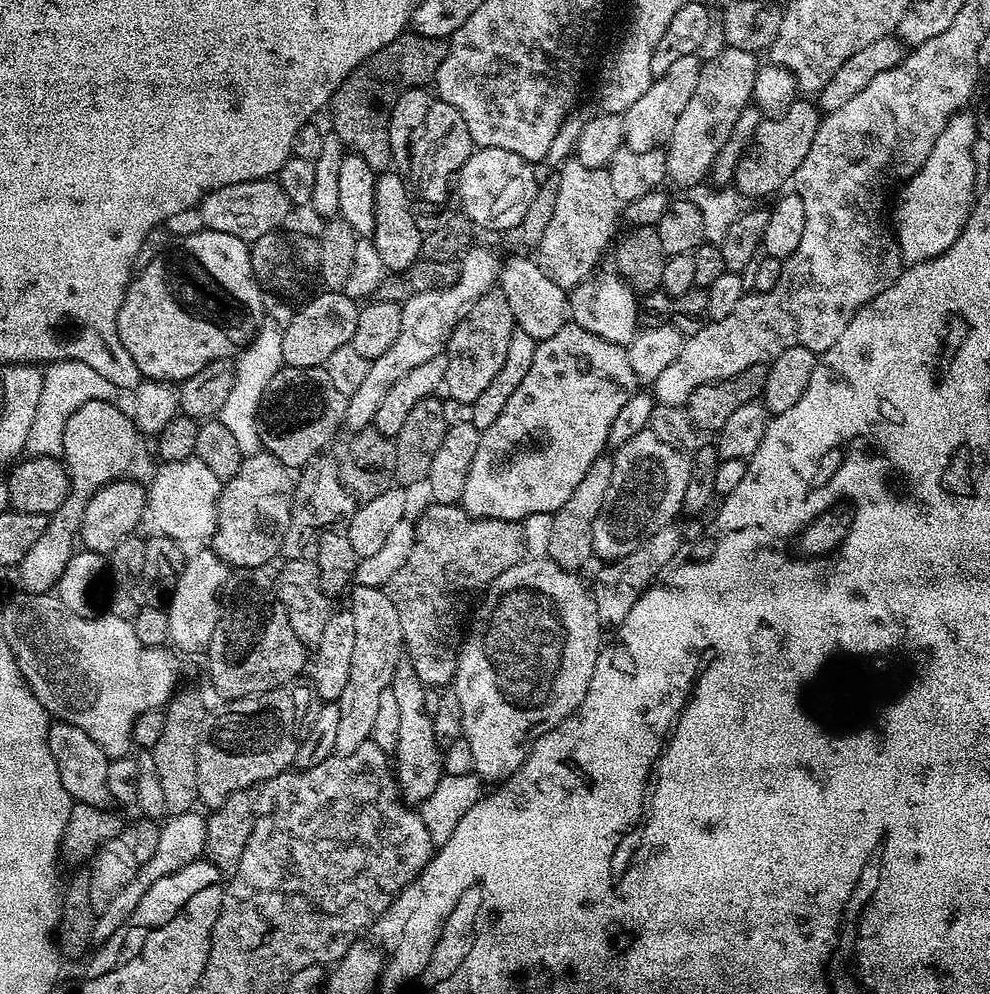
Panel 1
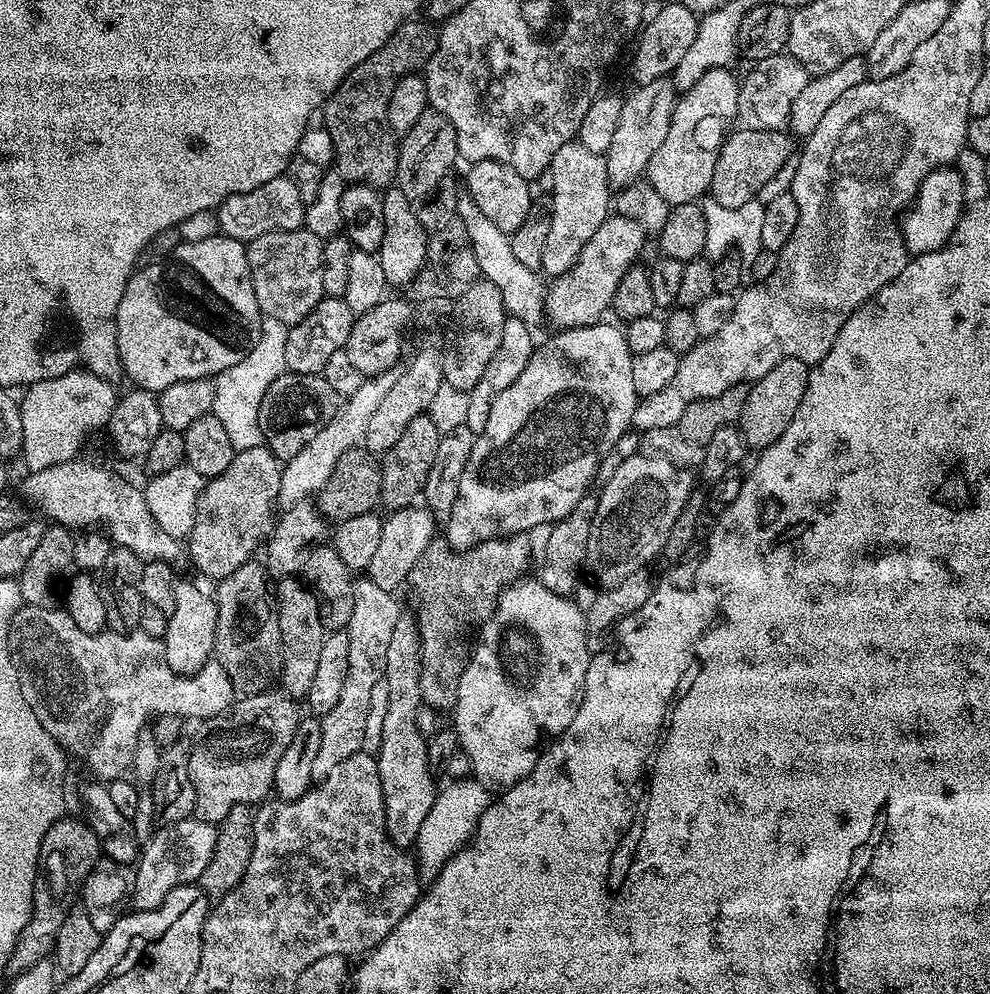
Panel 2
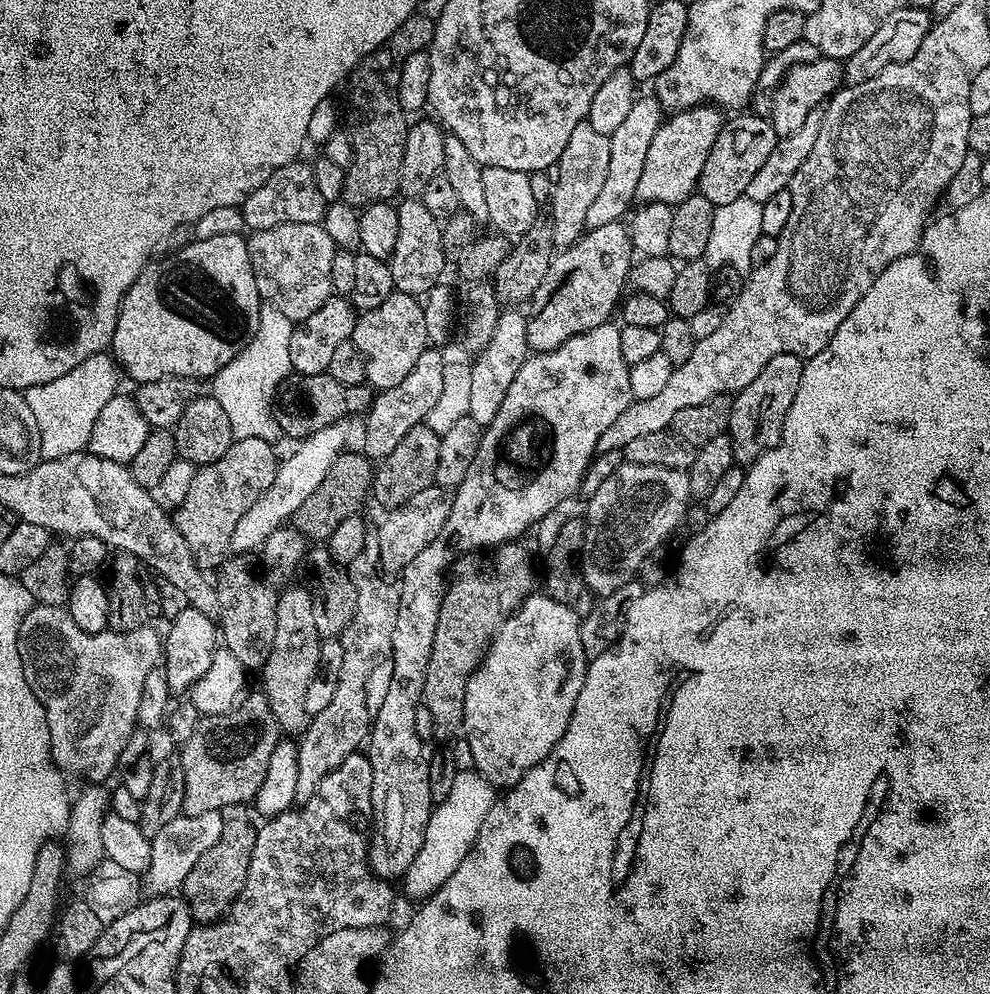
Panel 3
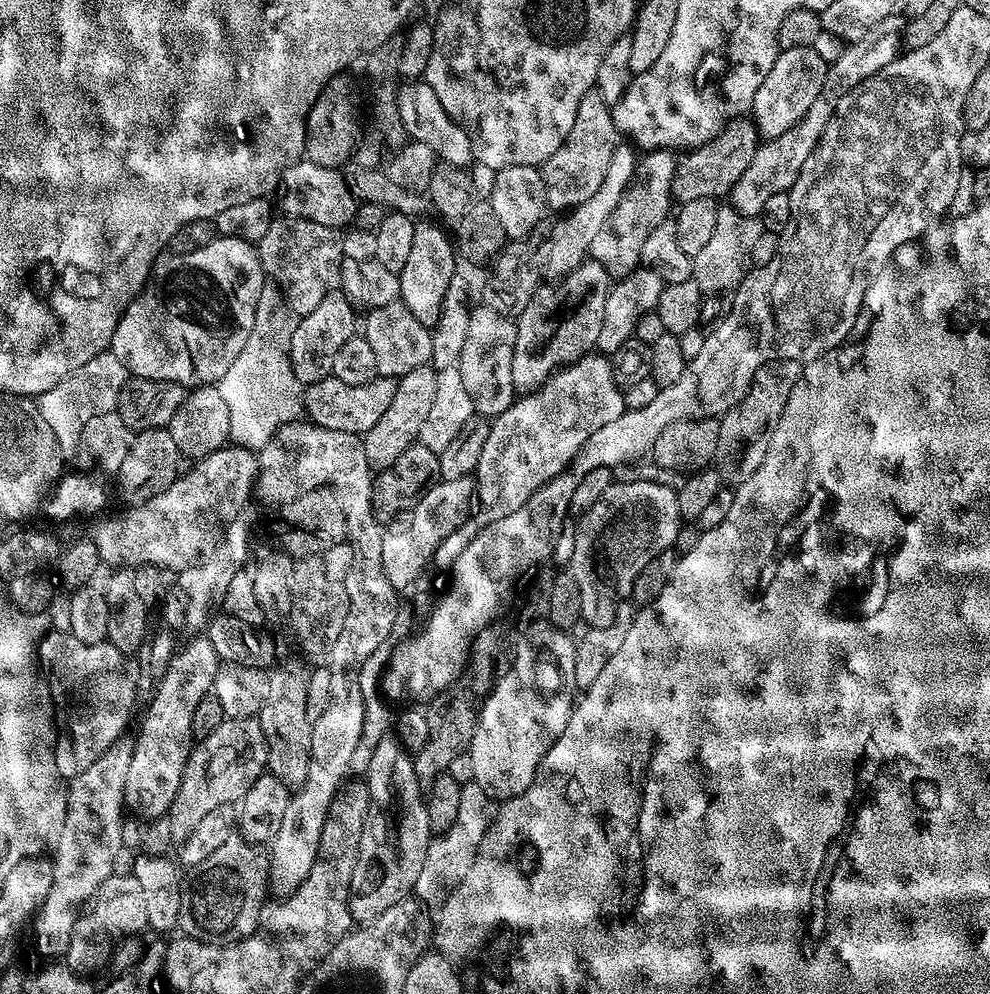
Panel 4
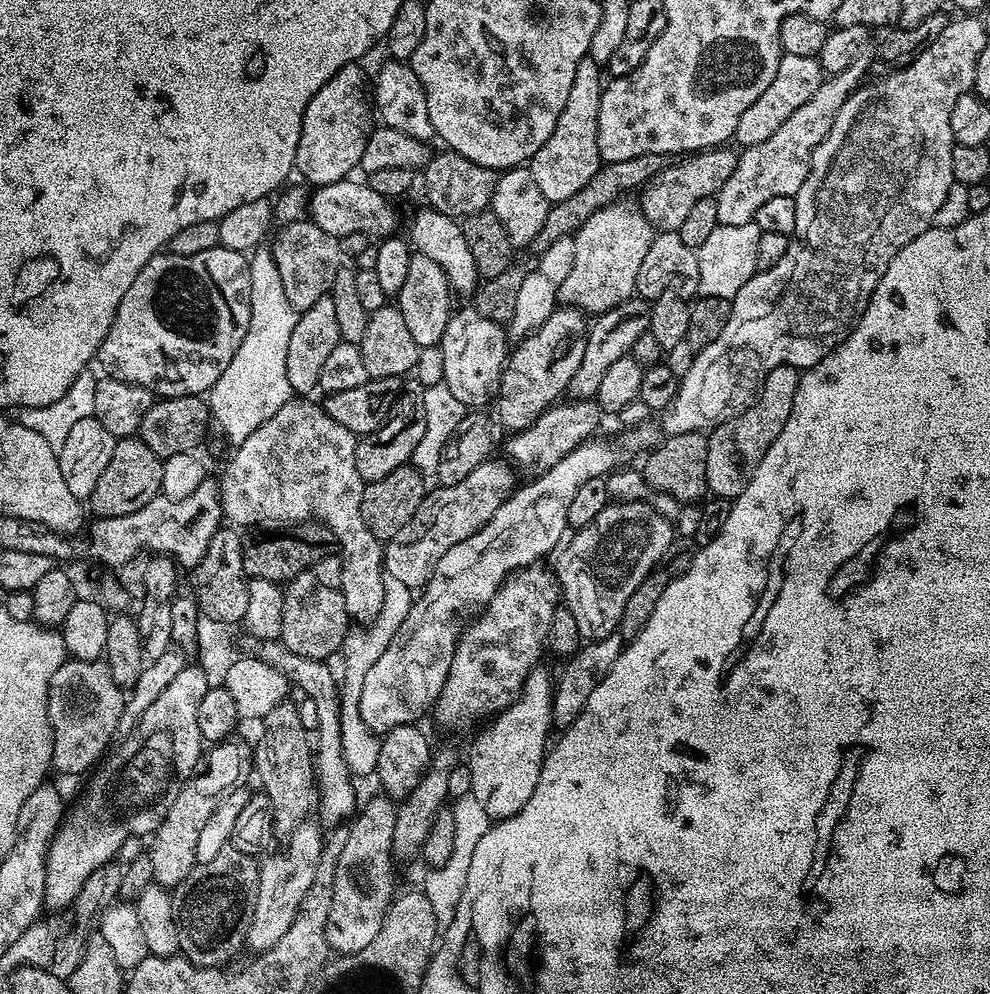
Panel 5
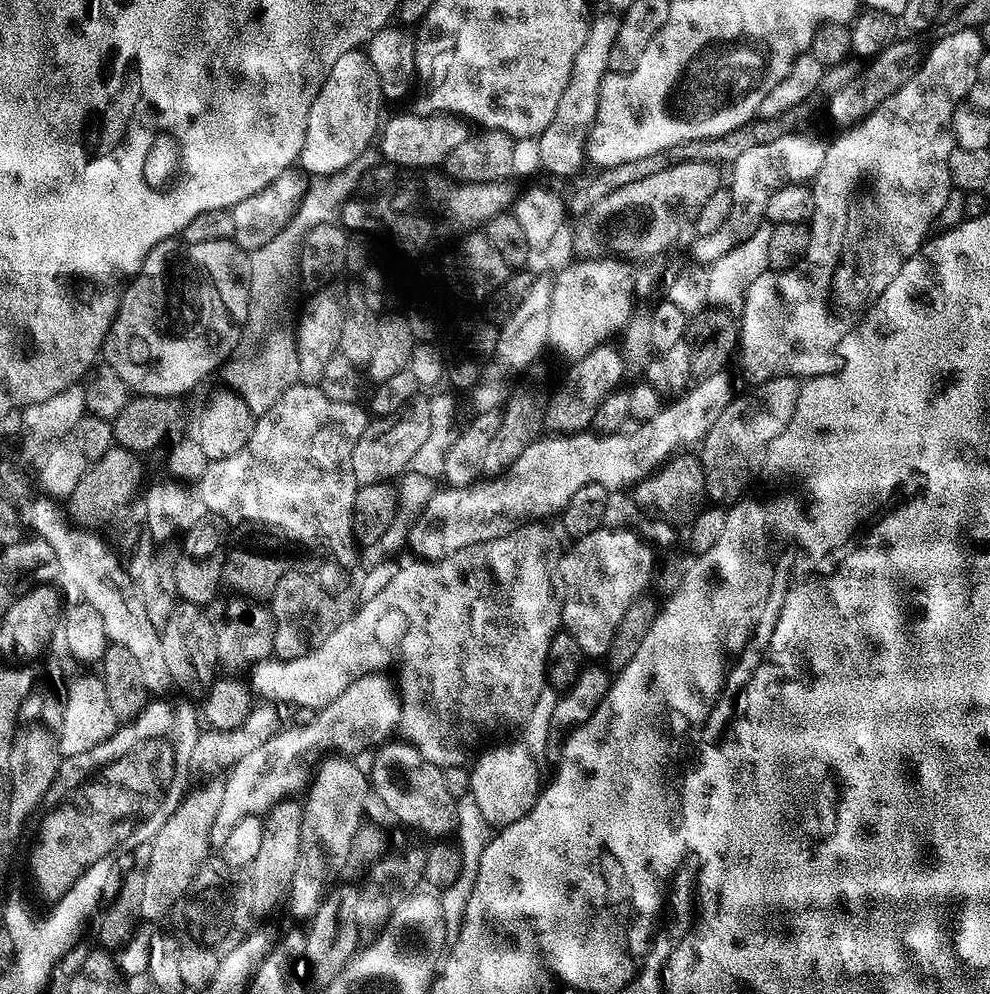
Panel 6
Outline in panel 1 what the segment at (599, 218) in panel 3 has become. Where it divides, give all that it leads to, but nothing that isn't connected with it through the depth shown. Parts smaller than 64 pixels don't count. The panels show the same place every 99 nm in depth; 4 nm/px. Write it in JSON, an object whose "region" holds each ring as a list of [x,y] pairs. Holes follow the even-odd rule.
{"region":[[[699,55],[678,58],[678,62],[673,62],[666,74],[653,79],[650,90],[646,90],[646,94],[642,94],[642,98],[638,98],[638,102],[623,113],[624,143],[627,147],[636,152],[645,152],[660,148],[667,141],[674,130],[674,122],[678,122],[678,114],[682,114],[682,110],[686,110],[686,102],[694,98],[694,86],[698,86],[701,67]]]}

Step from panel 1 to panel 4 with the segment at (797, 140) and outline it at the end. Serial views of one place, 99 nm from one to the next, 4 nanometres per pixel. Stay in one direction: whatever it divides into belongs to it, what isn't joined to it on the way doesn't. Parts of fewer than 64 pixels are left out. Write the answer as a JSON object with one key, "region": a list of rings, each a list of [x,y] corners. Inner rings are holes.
{"region":[[[737,118],[727,124],[716,139],[706,142],[698,148],[693,148],[688,156],[679,161],[676,173],[672,179],[672,199],[681,205],[696,198],[723,198],[727,192],[735,189],[736,183],[744,179],[746,166],[756,157],[758,137],[756,125],[748,118]]]}

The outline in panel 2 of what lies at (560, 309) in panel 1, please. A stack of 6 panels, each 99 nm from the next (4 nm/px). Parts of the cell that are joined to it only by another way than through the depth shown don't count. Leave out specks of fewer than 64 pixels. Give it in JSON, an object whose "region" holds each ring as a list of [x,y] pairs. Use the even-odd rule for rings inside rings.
{"region":[[[461,194],[456,200],[454,214],[462,218],[466,226],[468,247],[472,248],[478,260],[481,277],[494,282],[494,286],[498,286],[505,312],[509,316],[526,322],[529,326],[537,326],[536,324],[540,323],[543,325],[546,320],[544,314],[545,277],[539,271],[522,266],[522,262],[518,262],[509,233],[498,230],[498,226],[494,226],[494,222],[490,222],[490,218],[486,218],[486,214],[478,210],[478,202],[474,202],[472,196]]]}

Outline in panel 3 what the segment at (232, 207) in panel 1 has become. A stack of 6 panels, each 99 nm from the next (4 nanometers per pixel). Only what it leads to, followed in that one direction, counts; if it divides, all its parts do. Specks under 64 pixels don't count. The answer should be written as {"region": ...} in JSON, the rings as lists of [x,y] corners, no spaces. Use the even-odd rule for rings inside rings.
{"region":[[[293,162],[282,166],[266,183],[258,186],[258,190],[251,192],[239,210],[244,216],[245,229],[257,232],[270,230],[270,226],[282,226],[290,222],[306,222],[318,224],[324,219],[326,199],[316,185],[316,176],[308,164]]]}

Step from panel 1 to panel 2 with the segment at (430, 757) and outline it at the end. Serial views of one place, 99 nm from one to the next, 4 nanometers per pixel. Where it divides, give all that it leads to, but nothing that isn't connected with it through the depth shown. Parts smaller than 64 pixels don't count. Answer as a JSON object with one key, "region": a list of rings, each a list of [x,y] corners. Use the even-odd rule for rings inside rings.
{"region":[[[401,611],[398,626],[394,626],[394,635],[390,638],[386,650],[386,670],[383,679],[386,682],[384,691],[386,699],[383,701],[382,707],[386,710],[386,719],[382,722],[382,742],[380,751],[375,753],[375,758],[382,778],[388,838],[393,844],[408,850],[415,845],[418,830],[422,830],[422,821],[426,819],[426,814],[430,814],[430,806],[434,806],[434,798],[438,791],[438,784],[432,781],[434,771],[427,760],[428,740],[425,733],[420,732],[418,724],[418,710],[422,705],[420,698],[420,635],[415,615],[411,611]]]}

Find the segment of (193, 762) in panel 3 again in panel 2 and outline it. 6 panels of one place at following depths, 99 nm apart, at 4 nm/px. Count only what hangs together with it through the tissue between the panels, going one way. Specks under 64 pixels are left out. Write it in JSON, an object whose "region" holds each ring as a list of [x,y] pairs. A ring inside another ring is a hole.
{"region":[[[282,690],[259,692],[257,696],[237,699],[231,708],[227,708],[222,714],[211,716],[197,727],[200,729],[197,730],[196,737],[190,740],[188,765],[196,791],[199,819],[222,821],[234,806],[259,805],[273,791],[274,770],[278,770],[278,762],[281,761],[282,754],[286,754],[286,746],[290,746],[296,726],[302,719],[301,713],[296,713],[296,704],[297,701]]]}

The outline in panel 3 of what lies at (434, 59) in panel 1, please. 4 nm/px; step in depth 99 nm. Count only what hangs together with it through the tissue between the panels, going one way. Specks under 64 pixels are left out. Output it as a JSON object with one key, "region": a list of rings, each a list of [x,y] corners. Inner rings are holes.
{"region":[[[413,14],[390,34],[390,38],[380,48],[376,48],[368,57],[356,65],[356,69],[346,81],[348,88],[348,125],[346,131],[352,143],[352,161],[348,163],[344,176],[344,196],[343,199],[353,206],[367,206],[380,201],[391,201],[392,195],[400,192],[400,171],[402,170],[402,158],[404,157],[404,147],[410,127],[409,117],[404,111],[404,107],[398,102],[400,93],[400,75],[404,69],[406,58],[410,54],[422,52],[427,49],[434,38],[436,21],[423,14]]]}

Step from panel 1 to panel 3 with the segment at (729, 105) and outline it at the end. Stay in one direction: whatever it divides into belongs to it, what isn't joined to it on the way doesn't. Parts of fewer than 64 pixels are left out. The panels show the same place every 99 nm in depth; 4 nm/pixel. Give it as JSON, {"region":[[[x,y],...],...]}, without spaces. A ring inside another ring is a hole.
{"region":[[[716,106],[685,108],[683,112],[669,115],[650,142],[646,163],[642,165],[642,178],[638,181],[637,197],[644,202],[677,206],[695,193],[702,166],[706,166],[706,158],[710,158],[710,146],[714,146],[725,123],[725,113]]]}

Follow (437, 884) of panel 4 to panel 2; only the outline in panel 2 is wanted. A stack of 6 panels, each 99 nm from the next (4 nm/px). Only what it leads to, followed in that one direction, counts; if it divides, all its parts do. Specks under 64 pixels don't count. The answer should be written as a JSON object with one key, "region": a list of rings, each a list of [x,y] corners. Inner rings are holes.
{"region":[[[474,778],[453,779],[448,785],[441,787],[434,798],[434,806],[430,806],[430,814],[426,814],[426,819],[422,821],[422,830],[418,830],[416,842],[414,845],[414,854],[418,859],[418,871],[421,877],[435,878],[436,875],[448,864],[449,860],[471,840],[472,835],[476,833],[478,822],[482,814],[488,808],[490,803],[490,790],[482,786]]]}

